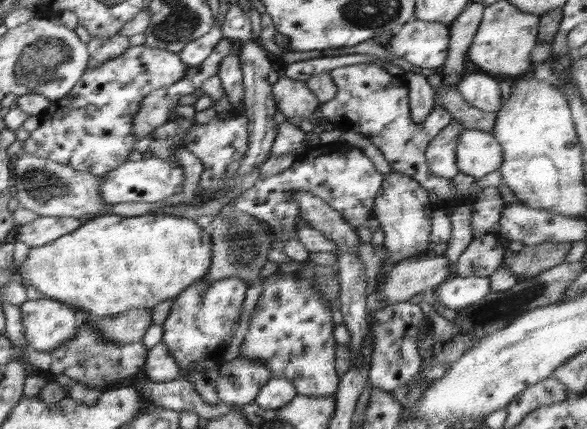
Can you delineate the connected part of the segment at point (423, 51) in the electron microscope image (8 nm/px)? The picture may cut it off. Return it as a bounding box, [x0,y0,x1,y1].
[384,20,450,68]

